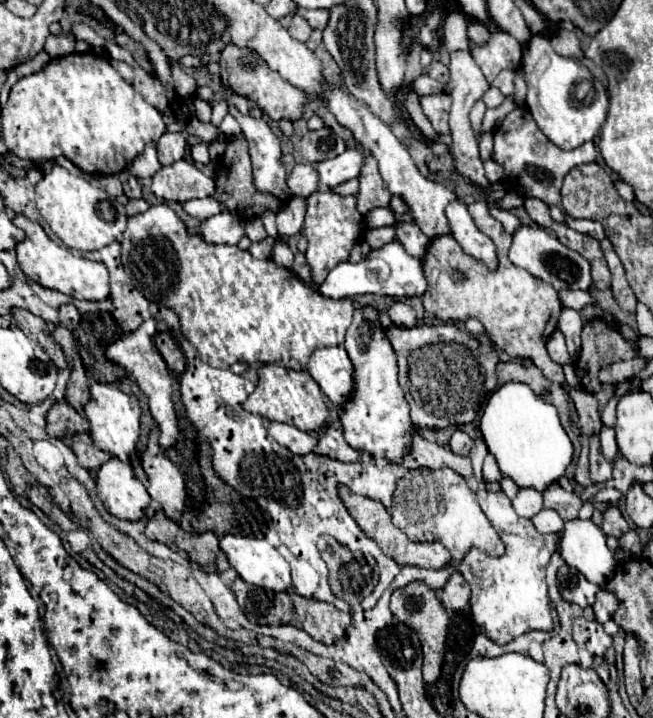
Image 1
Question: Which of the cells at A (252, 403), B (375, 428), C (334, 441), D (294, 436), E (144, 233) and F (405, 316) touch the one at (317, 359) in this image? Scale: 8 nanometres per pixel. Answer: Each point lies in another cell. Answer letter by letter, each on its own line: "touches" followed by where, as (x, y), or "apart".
A: touches (317, 384)
B: touches (351, 377)
C: apart
D: apart
E: touches (318, 348)
F: apart

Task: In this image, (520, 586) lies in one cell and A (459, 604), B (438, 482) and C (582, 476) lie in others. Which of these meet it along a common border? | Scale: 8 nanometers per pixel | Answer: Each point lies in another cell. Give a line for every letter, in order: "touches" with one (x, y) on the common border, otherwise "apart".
A: touches (468, 585)
B: touches (491, 526)
C: apart

